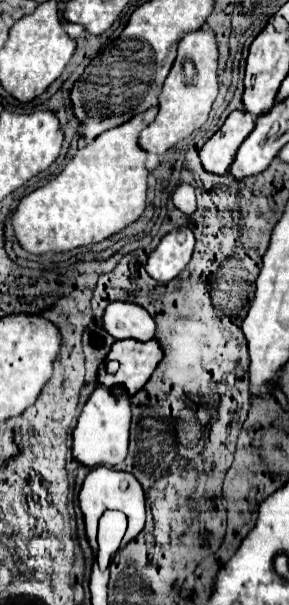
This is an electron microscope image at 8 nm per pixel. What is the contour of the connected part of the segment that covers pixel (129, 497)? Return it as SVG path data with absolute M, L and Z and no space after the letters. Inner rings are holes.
M98 466L92 468L88 472L88 476L84 478L84 484L80 488L78 494L78 502L80 502L80 510L84 516L84 526L86 526L86 538L90 542L90 548L94 552L94 540L96 540L96 528L98 528L98 520L106 510L120 510L126 514L128 518L128 530L124 534L124 542L130 542L132 538L138 536L138 532L142 532L144 528L144 490L140 486L140 482L128 474L128 472L120 472L114 468L106 468L106 466Z

